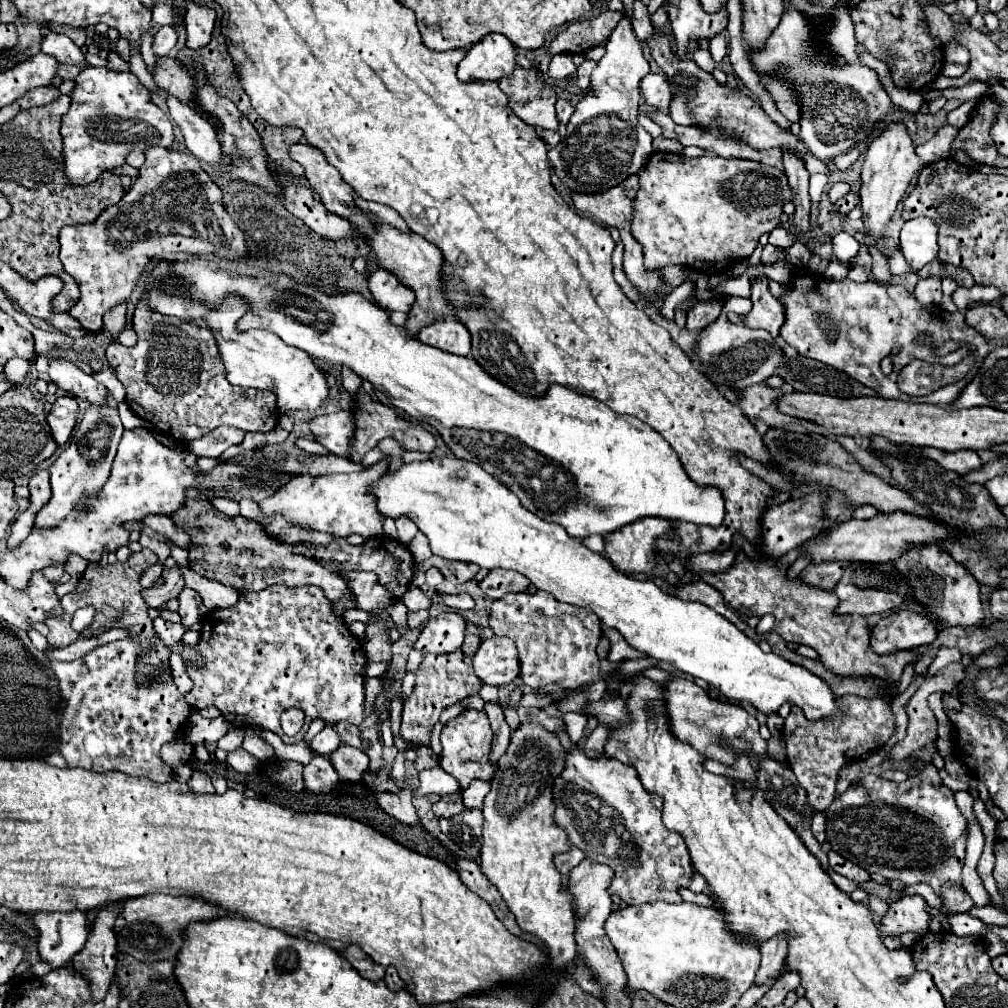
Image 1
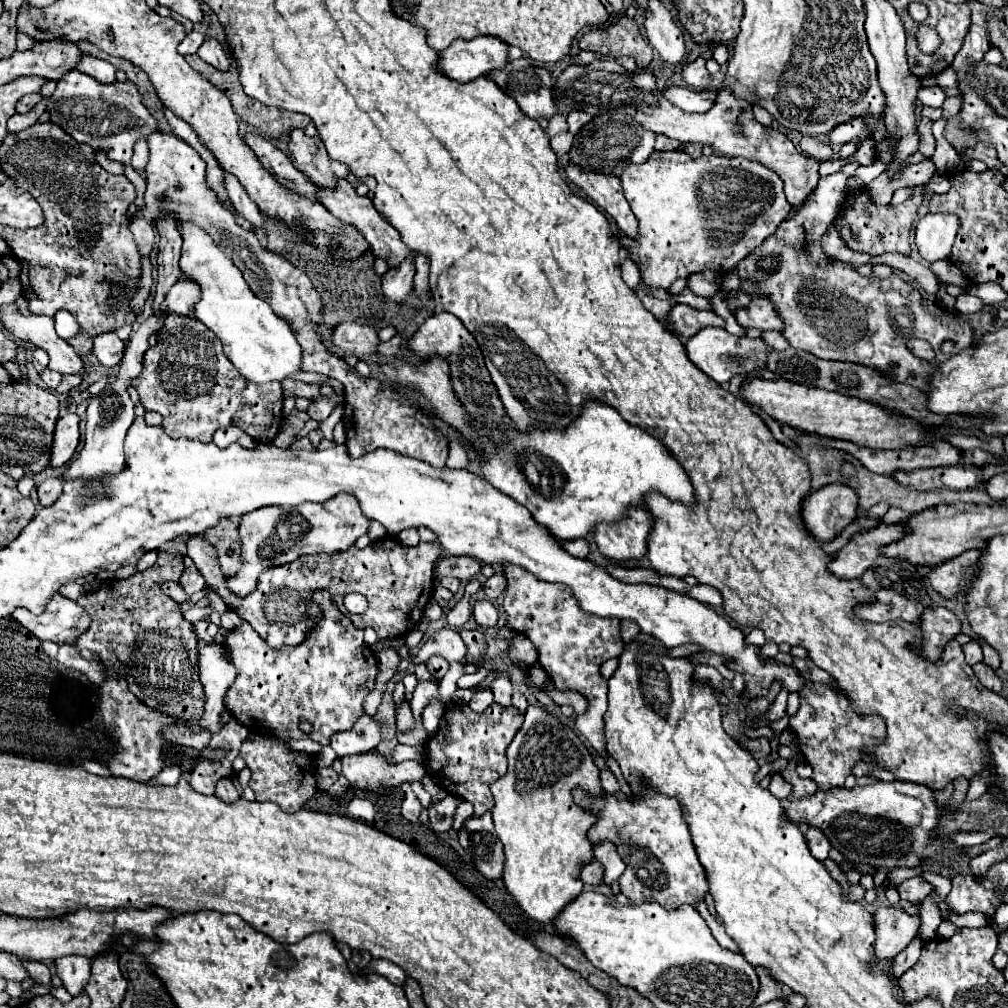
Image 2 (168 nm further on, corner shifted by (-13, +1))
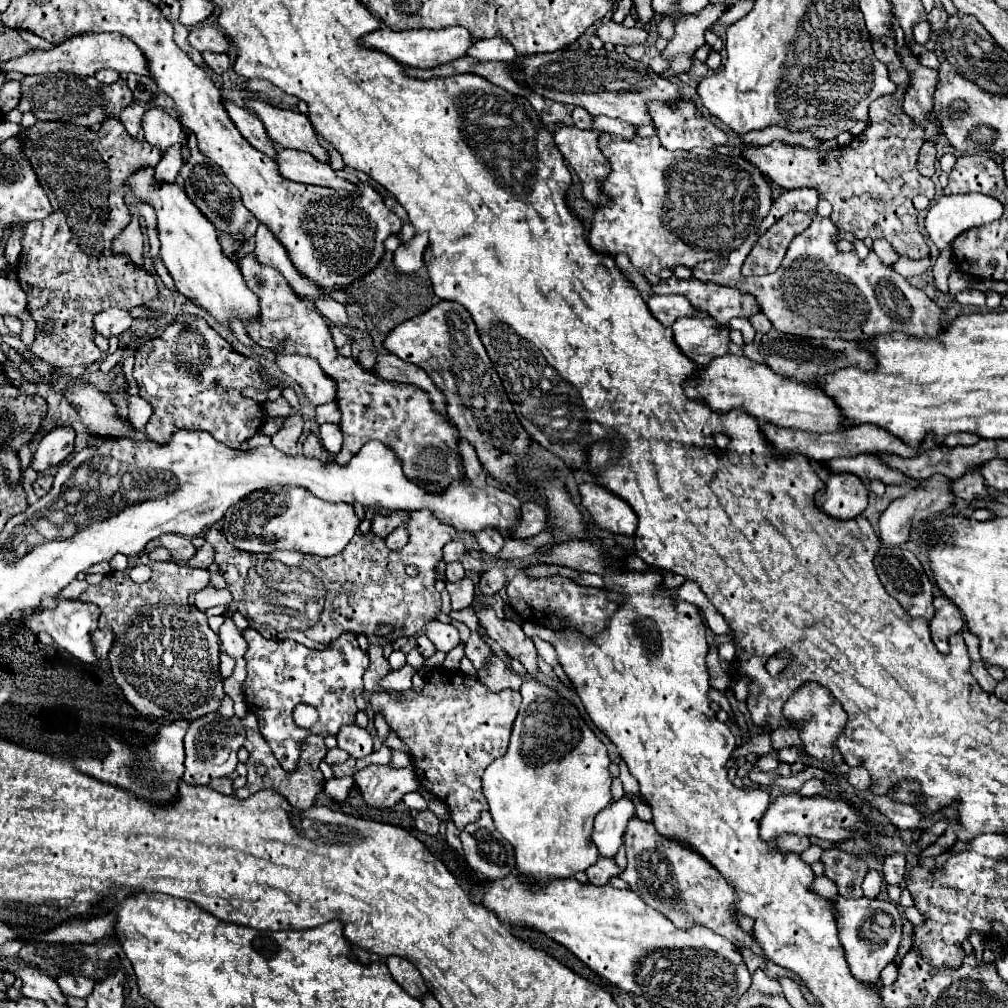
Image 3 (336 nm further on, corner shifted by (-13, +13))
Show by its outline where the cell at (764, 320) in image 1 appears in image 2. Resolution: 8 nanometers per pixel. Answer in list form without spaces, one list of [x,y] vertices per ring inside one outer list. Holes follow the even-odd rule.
[[[752,298],[748,306],[734,312],[734,318],[744,328],[782,332],[782,320],[778,318],[778,314],[774,314],[774,306],[766,298]]]

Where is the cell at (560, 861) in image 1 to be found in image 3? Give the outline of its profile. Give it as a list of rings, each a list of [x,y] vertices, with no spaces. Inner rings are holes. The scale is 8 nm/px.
[[[598,858],[598,862],[586,870],[588,880],[596,886],[606,884],[610,876],[618,876],[618,874],[620,874],[620,868],[616,866],[616,862],[612,858]]]

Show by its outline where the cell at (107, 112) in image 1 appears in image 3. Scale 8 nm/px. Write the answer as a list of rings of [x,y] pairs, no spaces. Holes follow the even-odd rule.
[[[46,74],[46,76],[24,76],[22,78],[22,100],[18,104],[20,112],[34,112],[38,120],[60,120],[70,124],[80,124],[92,128],[94,124],[102,124],[108,114],[120,120],[120,114],[126,106],[134,102],[132,90],[126,80],[118,80],[114,84],[98,82],[94,76],[78,78],[78,74]]]

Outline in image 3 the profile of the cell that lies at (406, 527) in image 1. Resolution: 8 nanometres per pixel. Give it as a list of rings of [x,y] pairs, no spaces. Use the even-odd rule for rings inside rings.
[[[400,526],[396,528],[388,538],[386,538],[386,546],[390,546],[390,550],[400,550],[402,546],[406,546],[408,542],[408,528]]]

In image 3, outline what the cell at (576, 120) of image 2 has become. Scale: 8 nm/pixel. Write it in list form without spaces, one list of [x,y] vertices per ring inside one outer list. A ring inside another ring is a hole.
[[[576,106],[574,112],[572,112],[572,120],[574,120],[574,126],[576,128],[588,130],[590,128],[590,122],[592,122],[592,116],[590,116],[588,110],[582,110],[582,106]]]

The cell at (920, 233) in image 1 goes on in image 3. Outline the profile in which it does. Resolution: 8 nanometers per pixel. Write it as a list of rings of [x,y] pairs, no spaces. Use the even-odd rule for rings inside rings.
[[[958,194],[958,196],[942,196],[938,198],[924,220],[924,228],[928,238],[934,242],[938,250],[946,250],[950,242],[964,230],[970,230],[974,226],[990,224],[1002,216],[1002,204],[996,198],[990,198],[986,194]]]

